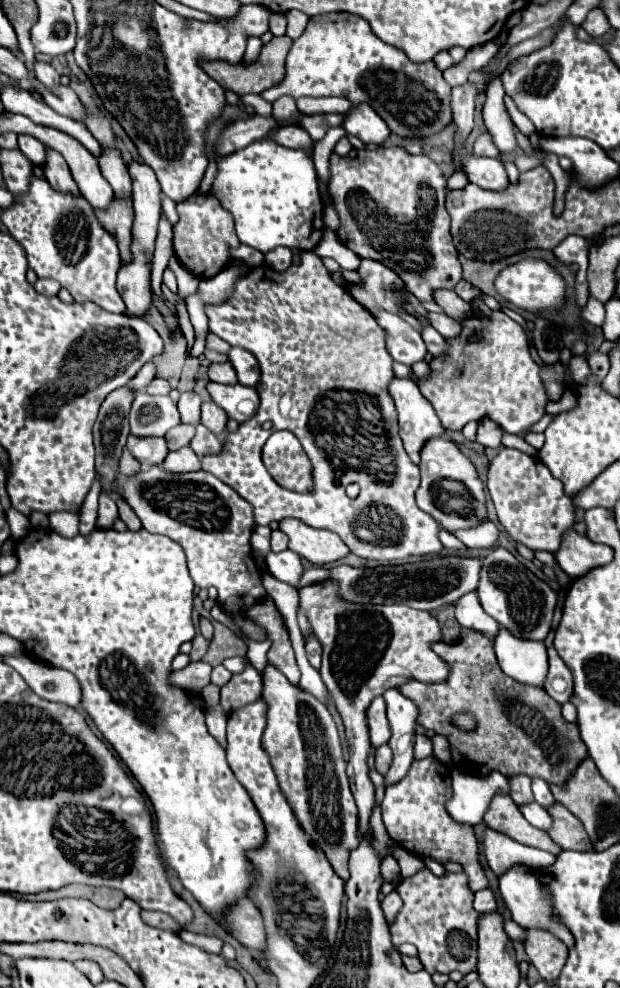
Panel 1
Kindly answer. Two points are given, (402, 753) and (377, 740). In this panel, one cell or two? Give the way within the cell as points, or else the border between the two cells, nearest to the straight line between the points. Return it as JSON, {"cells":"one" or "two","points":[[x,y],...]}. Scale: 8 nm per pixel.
{"cells":"two","points":[[383,695],[383,698],[386,702],[387,718],[390,724],[391,731],[391,737],[388,744]]}

